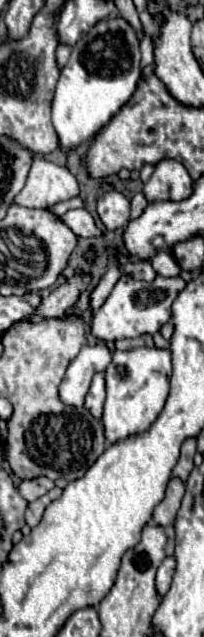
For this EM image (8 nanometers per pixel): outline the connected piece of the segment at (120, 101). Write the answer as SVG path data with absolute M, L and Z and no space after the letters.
M121 16L99 20L83 34L71 50L71 58L61 70L53 98L53 126L63 152L73 152L79 144L91 140L137 90L141 76L139 40Z

